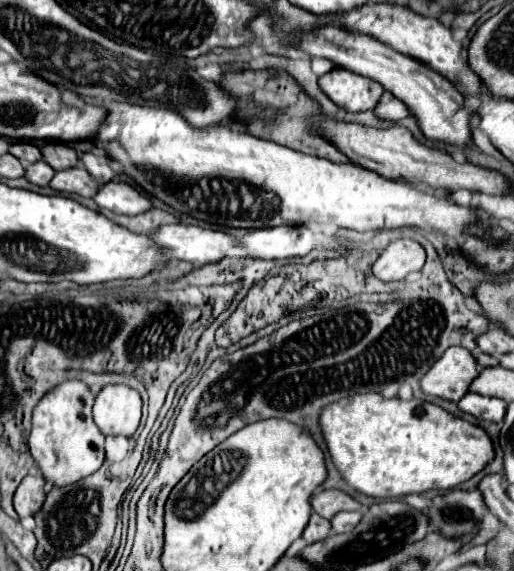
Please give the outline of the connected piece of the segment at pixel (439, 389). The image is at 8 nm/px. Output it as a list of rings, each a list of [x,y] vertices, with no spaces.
[[[450,347],[422,377],[420,385],[426,395],[460,401],[468,393],[468,385],[480,371],[476,359],[464,347]]]

